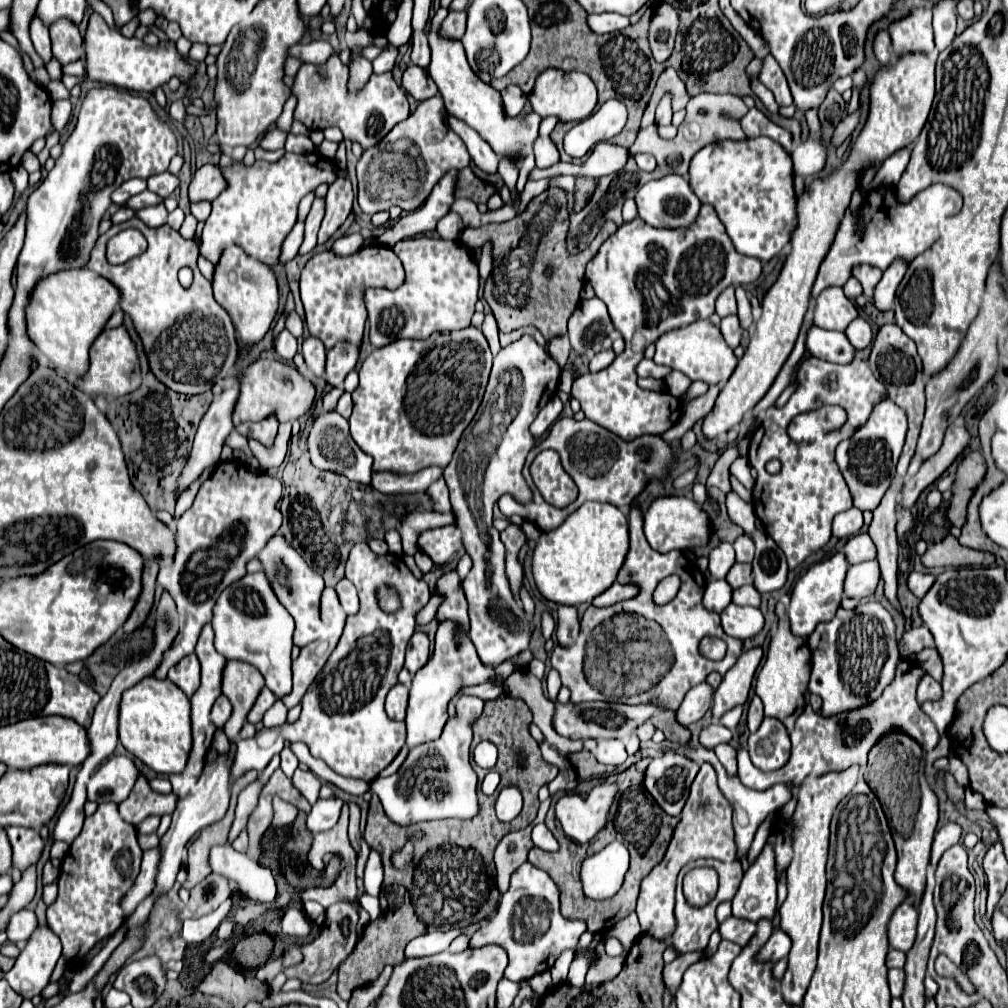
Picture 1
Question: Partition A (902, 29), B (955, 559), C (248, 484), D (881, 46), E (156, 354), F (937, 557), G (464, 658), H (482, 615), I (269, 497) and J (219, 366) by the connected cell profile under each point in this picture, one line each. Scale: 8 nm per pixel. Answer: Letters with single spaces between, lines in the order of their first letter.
A
B F
C I
D
E J
G
H

